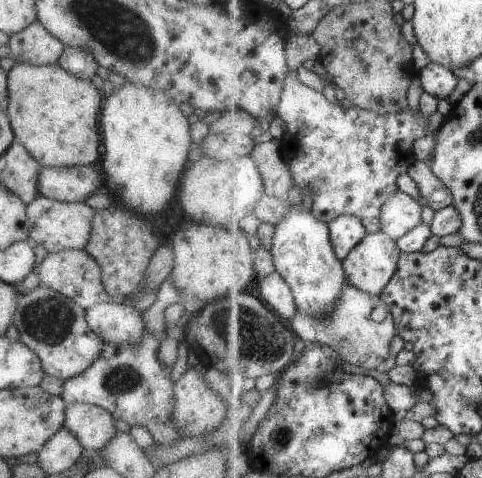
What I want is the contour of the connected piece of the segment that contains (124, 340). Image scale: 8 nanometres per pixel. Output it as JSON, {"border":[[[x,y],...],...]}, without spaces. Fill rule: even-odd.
{"border":[[[113,300],[88,308],[85,318],[89,330],[103,342],[136,345],[141,342],[144,322],[140,312]]]}

